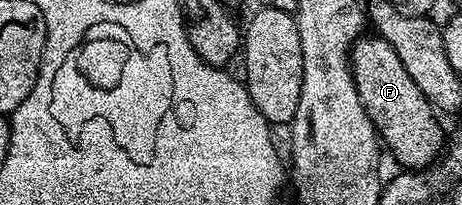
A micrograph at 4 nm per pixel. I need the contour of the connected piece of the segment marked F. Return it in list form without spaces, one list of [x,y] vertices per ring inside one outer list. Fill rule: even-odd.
[[[365,34],[351,48],[349,59],[351,62],[351,73],[357,86],[357,94],[365,106],[365,110],[369,114],[376,132],[379,133],[382,147],[386,151],[388,148],[391,151],[392,158],[404,169],[430,169],[434,165],[431,163],[435,160],[435,152],[442,153],[444,151],[445,132],[443,136],[443,128],[439,125],[438,118],[440,119],[440,117],[437,115],[436,109],[431,101],[425,98],[425,94],[421,94],[421,86],[417,86],[417,82],[413,82],[413,78],[409,78],[404,64],[401,63],[401,58],[397,58],[393,46],[389,46],[389,42],[382,40],[378,34]]]

